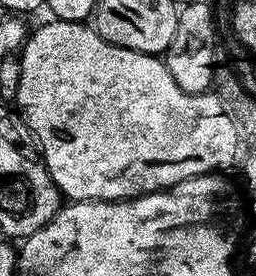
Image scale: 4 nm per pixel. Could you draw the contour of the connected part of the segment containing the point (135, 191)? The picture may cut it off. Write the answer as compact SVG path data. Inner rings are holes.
M50 19L47 25L31 32L26 44L20 50L20 87L16 98L20 116L30 132L36 138L40 150L40 160L45 165L52 183L67 202L75 201L130 201L133 197L143 197L149 193L159 193L162 189L171 189L184 179L199 177L205 173L226 171L234 160L240 157L240 130L234 114L230 112L225 101L217 92L189 93L172 79L165 60L152 53L141 53L108 43L98 34L98 30L80 21L59 21Z

